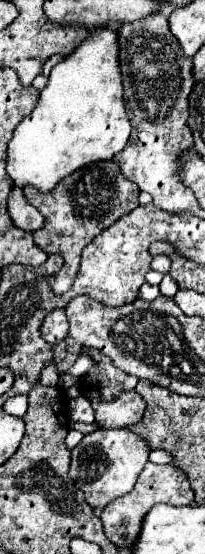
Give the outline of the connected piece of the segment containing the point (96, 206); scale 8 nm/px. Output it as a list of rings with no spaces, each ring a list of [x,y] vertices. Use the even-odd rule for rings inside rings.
[[[101,160],[97,164],[87,164],[85,168],[79,168],[77,172],[61,180],[53,188],[53,192],[37,192],[37,188],[25,188],[23,194],[27,202],[35,206],[45,218],[45,226],[33,232],[35,244],[45,252],[61,254],[65,260],[59,272],[43,276],[43,280],[51,286],[53,294],[63,294],[73,286],[83,248],[91,244],[93,238],[105,228],[109,228],[115,220],[139,206],[139,188],[121,174],[121,168],[115,160]]]

